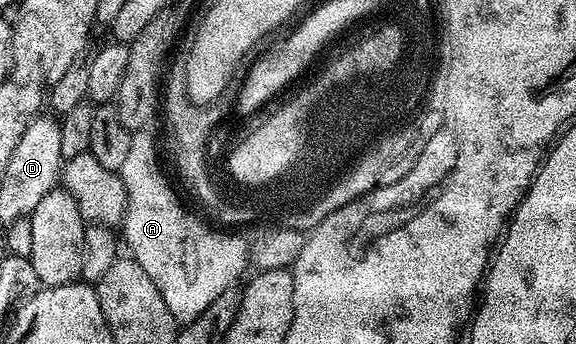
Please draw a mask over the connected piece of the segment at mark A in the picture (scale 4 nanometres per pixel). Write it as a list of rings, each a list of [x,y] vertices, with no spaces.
[[[135,130],[131,133],[129,154],[125,157],[125,166],[121,173],[123,185],[127,191],[127,212],[123,216],[121,236],[131,247],[130,255],[153,278],[153,286],[161,290],[161,298],[165,298],[165,306],[169,306],[169,314],[173,314],[176,325],[182,326],[193,322],[212,302],[225,290],[236,287],[239,275],[249,268],[249,244],[239,236],[230,236],[227,232],[218,232],[207,224],[202,224],[185,205],[179,201],[177,193],[171,189],[171,184],[159,173],[155,163],[159,156],[155,153],[155,140],[150,131]]]

